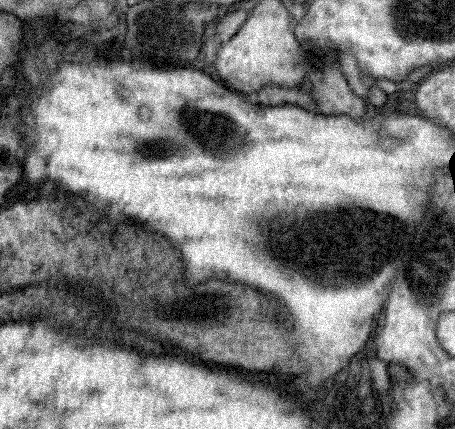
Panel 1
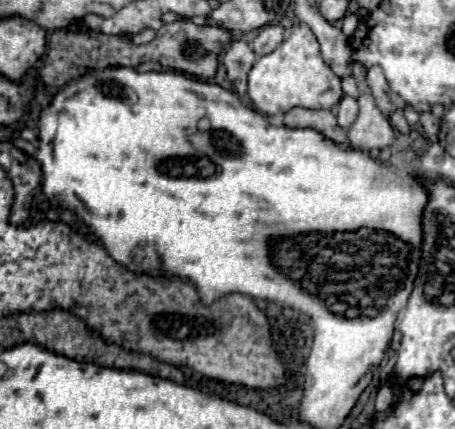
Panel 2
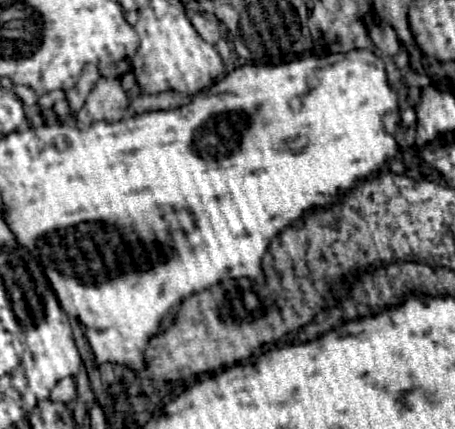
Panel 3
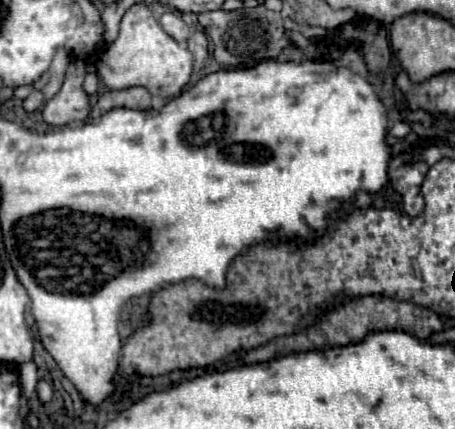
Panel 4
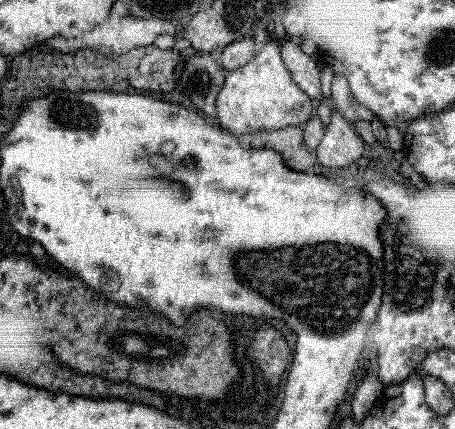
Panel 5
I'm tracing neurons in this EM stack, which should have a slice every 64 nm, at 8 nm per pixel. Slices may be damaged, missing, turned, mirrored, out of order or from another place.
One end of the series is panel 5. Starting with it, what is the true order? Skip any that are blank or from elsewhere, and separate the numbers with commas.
5, 2, 4, 1, 3

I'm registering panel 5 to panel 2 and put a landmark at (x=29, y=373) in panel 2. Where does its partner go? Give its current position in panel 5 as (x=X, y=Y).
(x=7, y=402)

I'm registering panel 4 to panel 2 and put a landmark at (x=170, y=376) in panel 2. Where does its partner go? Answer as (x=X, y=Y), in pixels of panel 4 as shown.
(x=256, y=362)

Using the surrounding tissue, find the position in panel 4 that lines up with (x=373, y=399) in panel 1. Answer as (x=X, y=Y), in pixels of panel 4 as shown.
(x=34, y=403)

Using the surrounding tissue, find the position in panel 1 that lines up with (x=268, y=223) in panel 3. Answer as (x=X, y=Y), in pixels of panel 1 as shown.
(x=182, y=229)

